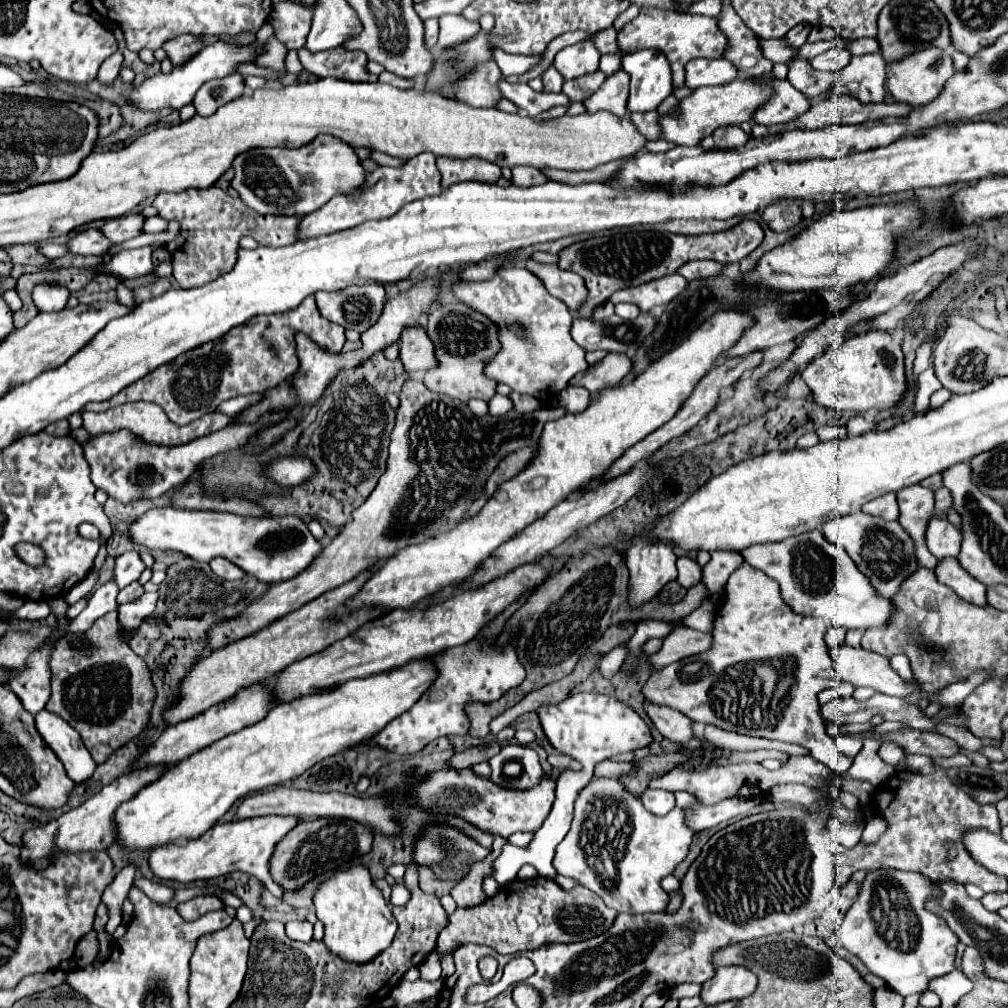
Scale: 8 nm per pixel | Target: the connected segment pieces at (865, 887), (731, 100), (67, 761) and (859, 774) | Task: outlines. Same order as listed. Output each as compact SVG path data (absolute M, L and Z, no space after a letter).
M896 869L868 871L838 931L844 947L858 955L870 973L882 977L890 989L904 997L924 993L930 979L956 969L956 933L940 915L924 909L932 895L940 895L940 887L920 873Z
M772 73L768 75L760 75L760 77L750 77L750 79L734 79L732 83L726 83L726 85L720 85L720 87L698 87L694 89L694 93L686 99L680 101L680 117L660 117L660 123L662 123L662 135L666 141L672 141L676 145L698 145L704 137L708 137L716 127L720 125L740 125L744 121L752 121L752 115L754 111L768 99L772 99L772 85L770 81L774 81L776 77Z
M44 709L36 713L36 729L44 737L48 747L56 753L56 757L62 761L74 783L82 783L94 773L96 763L92 755L84 747L80 735L64 719Z
M867 737L863 740L862 751L854 757L854 763L848 771L848 777L852 779L862 779L872 783L874 787L880 787L894 775L894 767L886 765L878 756L878 749L881 745L876 737Z

